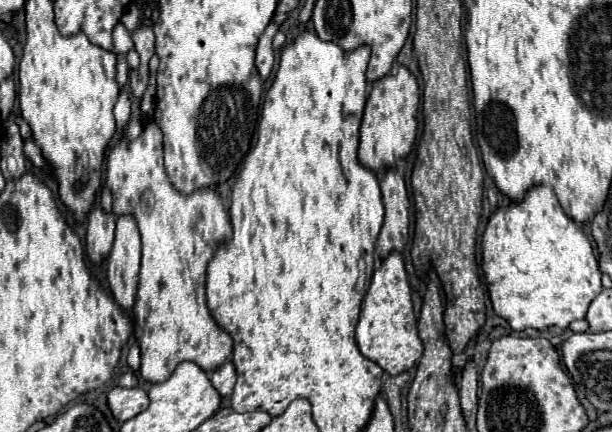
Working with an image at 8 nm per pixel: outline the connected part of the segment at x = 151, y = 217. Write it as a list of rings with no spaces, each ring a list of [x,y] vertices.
[[[150,121],[138,139],[130,141],[122,137],[114,149],[108,153],[106,163],[106,185],[112,191],[114,207],[112,211],[122,215],[132,215],[138,223],[142,235],[142,267],[140,285],[134,303],[134,335],[142,349],[140,375],[150,383],[166,381],[178,363],[194,361],[204,371],[214,371],[226,357],[232,355],[232,337],[224,331],[212,317],[206,303],[206,265],[216,249],[216,245],[226,243],[232,233],[230,217],[224,209],[222,197],[216,187],[204,187],[190,195],[180,193],[168,179],[162,159],[162,129],[156,121]]]

